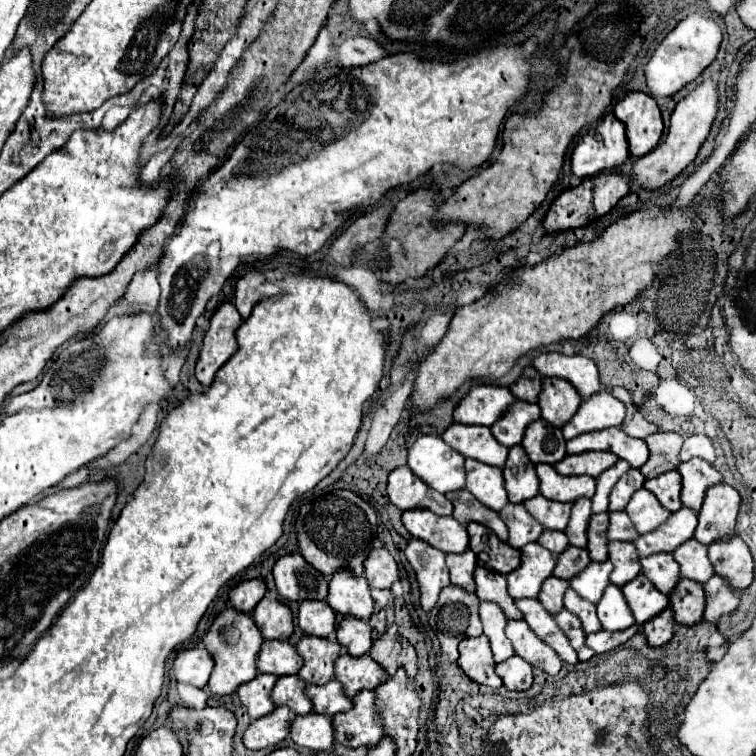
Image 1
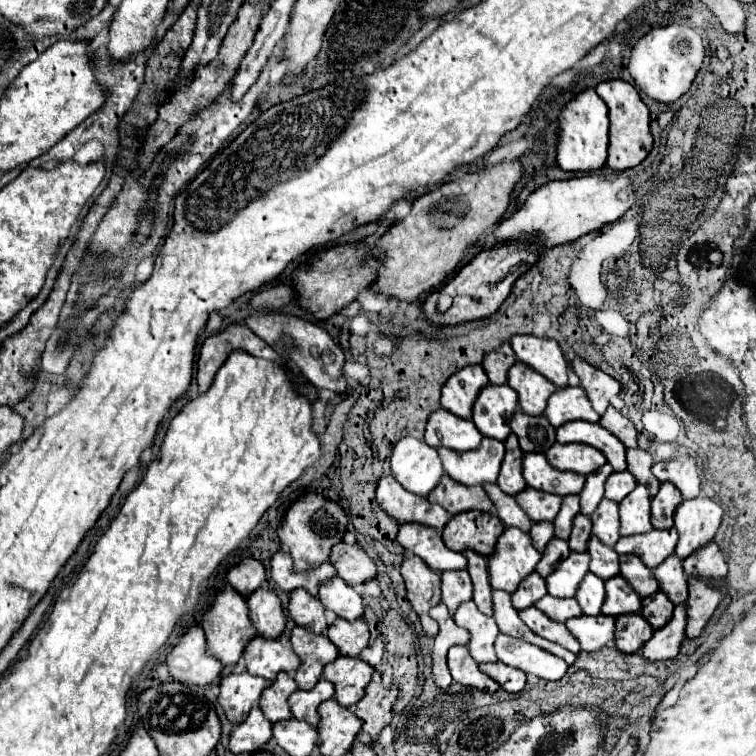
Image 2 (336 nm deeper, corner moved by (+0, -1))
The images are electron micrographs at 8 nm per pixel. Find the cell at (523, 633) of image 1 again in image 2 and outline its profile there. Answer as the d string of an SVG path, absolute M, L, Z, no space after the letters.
M499 633L495 641L495 651L499 661L503 661L505 665L521 669L525 673L533 673L547 681L559 681L567 673L567 665L563 663L563 659L543 651L537 645L525 643L523 639Z

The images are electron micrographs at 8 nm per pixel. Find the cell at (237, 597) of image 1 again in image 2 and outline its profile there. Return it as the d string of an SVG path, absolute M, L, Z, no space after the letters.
M245 559L227 573L227 581L243 597L249 597L265 581L265 567L255 559Z

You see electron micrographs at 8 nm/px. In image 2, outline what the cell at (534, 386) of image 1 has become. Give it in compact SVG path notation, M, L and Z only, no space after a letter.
M503 343L499 349L491 351L483 359L483 369L493 385L507 383L507 371L515 363L515 355L509 343Z

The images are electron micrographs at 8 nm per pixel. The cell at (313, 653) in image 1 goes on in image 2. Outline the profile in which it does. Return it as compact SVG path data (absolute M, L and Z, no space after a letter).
M295 627L291 631L291 645L301 659L301 667L295 673L295 683L299 689L313 689L321 679L323 667L327 663L333 663L339 651L325 635L315 635L301 627Z

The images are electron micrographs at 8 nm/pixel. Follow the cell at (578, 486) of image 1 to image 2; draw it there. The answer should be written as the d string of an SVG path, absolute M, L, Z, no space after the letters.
M527 453L523 459L523 477L529 487L541 489L547 493L557 493L561 497L581 491L585 477L577 473L563 473L551 467L543 453Z

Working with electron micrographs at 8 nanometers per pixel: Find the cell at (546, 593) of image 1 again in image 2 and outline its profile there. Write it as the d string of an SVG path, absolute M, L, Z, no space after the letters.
M531 573L521 581L517 591L511 593L511 603L515 609L525 609L531 607L535 601L539 601L547 593L545 579L539 573Z

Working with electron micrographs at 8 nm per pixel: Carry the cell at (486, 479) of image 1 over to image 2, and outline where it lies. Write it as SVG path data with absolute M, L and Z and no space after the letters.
M483 437L481 445L475 451L453 453L451 449L445 447L439 447L437 451L445 473L463 485L495 483L505 455L503 443L489 437Z

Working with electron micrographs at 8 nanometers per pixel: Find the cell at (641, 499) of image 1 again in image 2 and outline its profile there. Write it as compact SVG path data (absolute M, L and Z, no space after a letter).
M637 485L621 503L619 503L619 533L633 535L633 533L647 533L653 529L651 525L651 497L643 485Z

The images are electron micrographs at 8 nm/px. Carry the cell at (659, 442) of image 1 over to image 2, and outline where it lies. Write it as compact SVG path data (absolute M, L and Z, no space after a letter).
M627 449L627 471L635 477L637 483L645 485L649 489L649 495L655 497L659 491L659 481L651 473L653 457L647 451L641 449Z

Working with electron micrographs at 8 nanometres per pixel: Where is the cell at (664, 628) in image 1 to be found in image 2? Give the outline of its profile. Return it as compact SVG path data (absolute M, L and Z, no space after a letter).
M619 615L615 619L615 645L623 653L639 651L653 635L651 625L639 615Z

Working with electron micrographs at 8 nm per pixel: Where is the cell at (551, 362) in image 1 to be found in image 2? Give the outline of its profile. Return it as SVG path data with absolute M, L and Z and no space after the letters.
M515 335L511 347L519 361L527 363L557 387L567 385L567 363L553 339L539 339L533 335Z

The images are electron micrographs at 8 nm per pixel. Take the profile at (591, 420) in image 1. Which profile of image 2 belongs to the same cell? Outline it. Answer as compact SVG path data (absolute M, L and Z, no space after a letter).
M563 387L557 389L549 401L547 401L547 409L545 409L545 417L549 419L549 423L553 427L559 427L567 421L589 421L589 423L597 423L599 415L593 411L583 387Z

